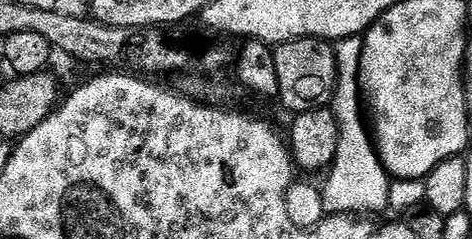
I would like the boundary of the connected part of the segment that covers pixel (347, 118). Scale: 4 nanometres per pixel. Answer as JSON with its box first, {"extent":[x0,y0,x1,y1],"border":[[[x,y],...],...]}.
{"extent":[321,42,391,216],"border":[[[341,42],[336,45],[336,49],[337,85],[333,91],[331,107],[339,126],[339,146],[327,172],[329,181],[321,188],[323,206],[326,213],[335,216],[385,212],[389,207],[388,188],[391,176],[387,169],[381,165],[375,141],[363,119],[363,101],[361,99],[361,83],[359,82],[359,66],[361,65],[363,46],[360,42]]]}

